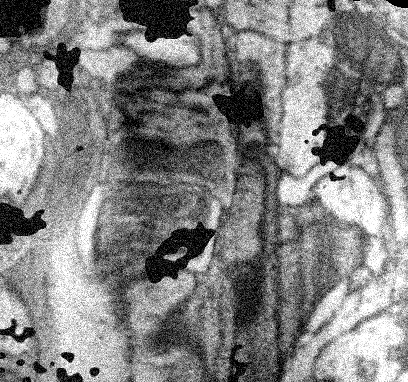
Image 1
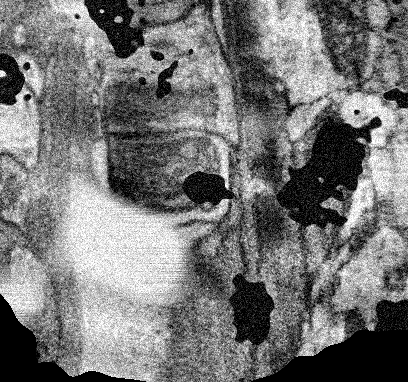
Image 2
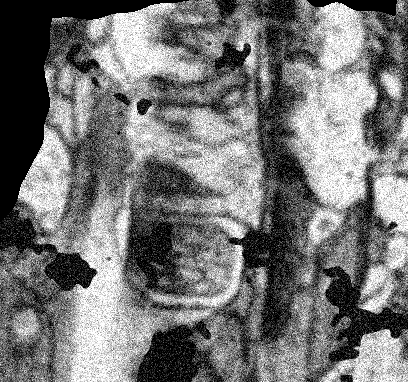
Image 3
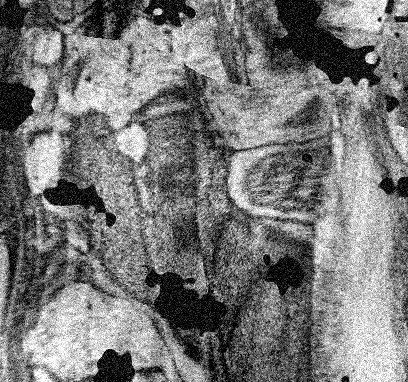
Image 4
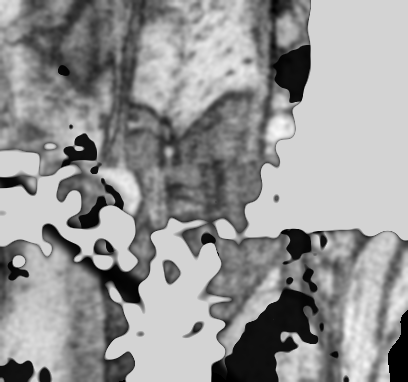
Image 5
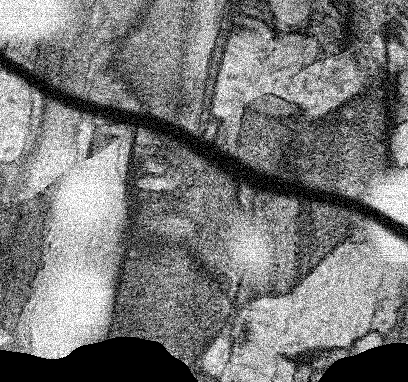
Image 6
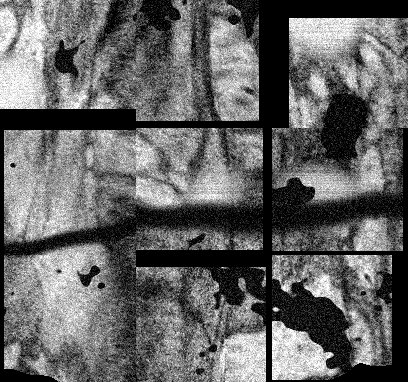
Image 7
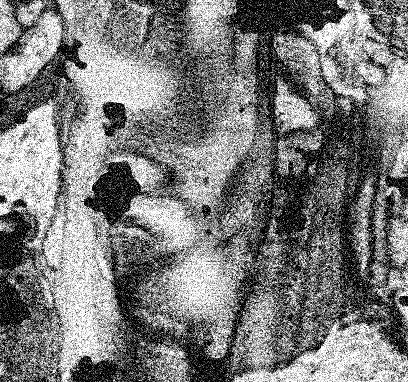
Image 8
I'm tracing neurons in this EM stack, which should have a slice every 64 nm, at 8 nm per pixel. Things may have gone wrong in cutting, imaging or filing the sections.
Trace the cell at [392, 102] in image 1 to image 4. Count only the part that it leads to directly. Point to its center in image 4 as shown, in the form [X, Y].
[48, 44]

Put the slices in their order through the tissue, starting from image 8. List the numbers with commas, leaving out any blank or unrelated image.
8, 7, 6, 5, 4, 3, 2, 1

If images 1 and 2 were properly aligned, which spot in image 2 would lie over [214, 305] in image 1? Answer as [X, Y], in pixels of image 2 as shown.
[234, 249]

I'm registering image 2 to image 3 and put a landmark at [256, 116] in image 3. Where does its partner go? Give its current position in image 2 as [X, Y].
[213, 22]

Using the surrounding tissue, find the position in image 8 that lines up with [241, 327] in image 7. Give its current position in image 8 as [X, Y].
[248, 373]

